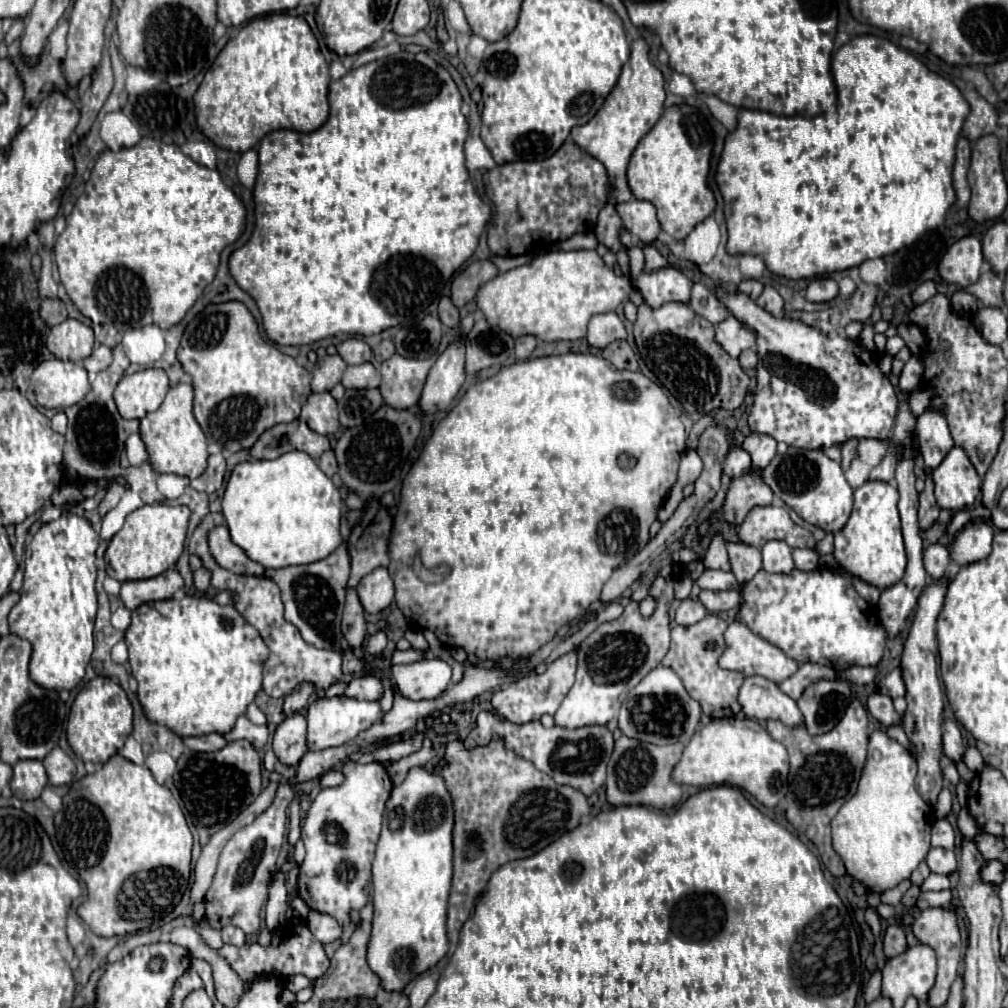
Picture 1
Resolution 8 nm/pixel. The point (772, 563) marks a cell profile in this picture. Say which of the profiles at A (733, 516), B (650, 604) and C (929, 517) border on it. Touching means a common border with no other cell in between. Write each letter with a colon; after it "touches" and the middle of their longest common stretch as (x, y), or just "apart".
A: apart
B: apart
C: apart

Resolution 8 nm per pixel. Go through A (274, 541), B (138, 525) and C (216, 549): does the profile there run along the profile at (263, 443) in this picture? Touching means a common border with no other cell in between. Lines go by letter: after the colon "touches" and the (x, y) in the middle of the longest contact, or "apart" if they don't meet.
A: touches (284, 454)
B: apart
C: apart

